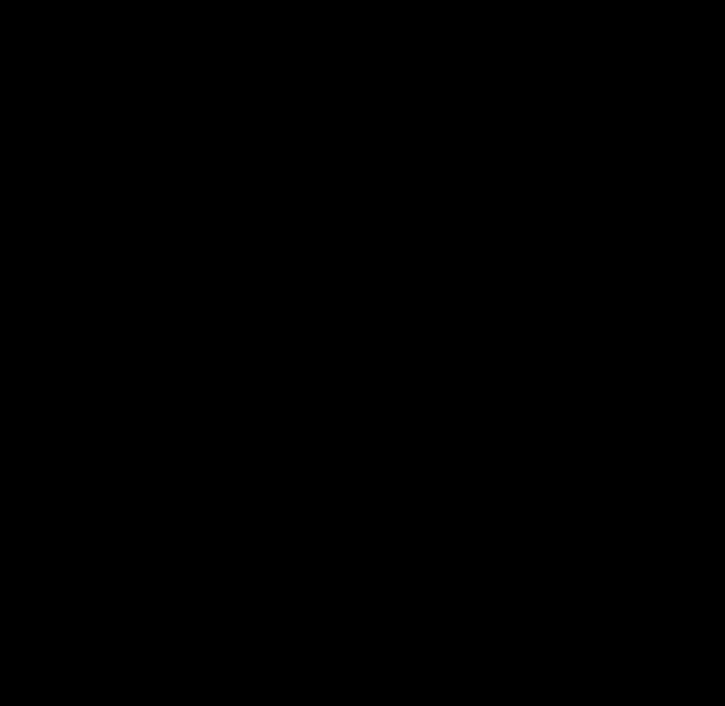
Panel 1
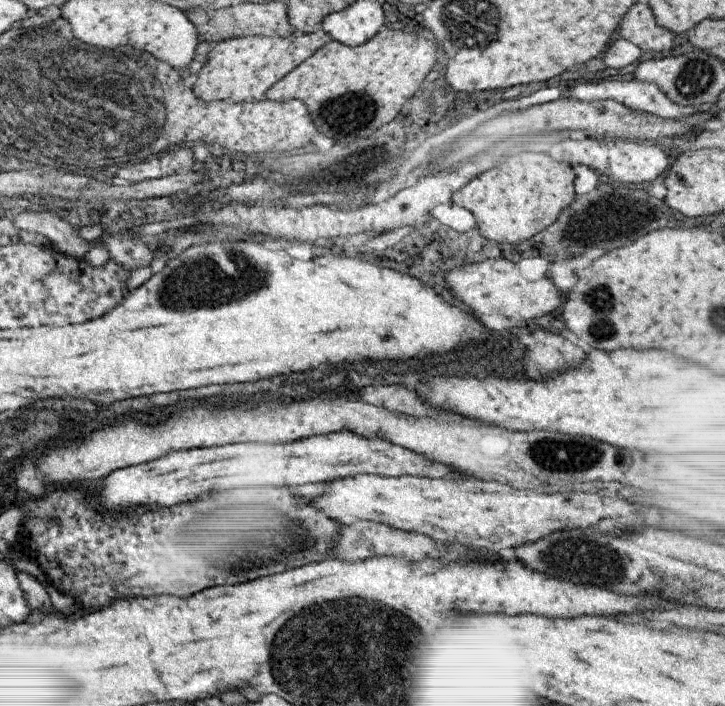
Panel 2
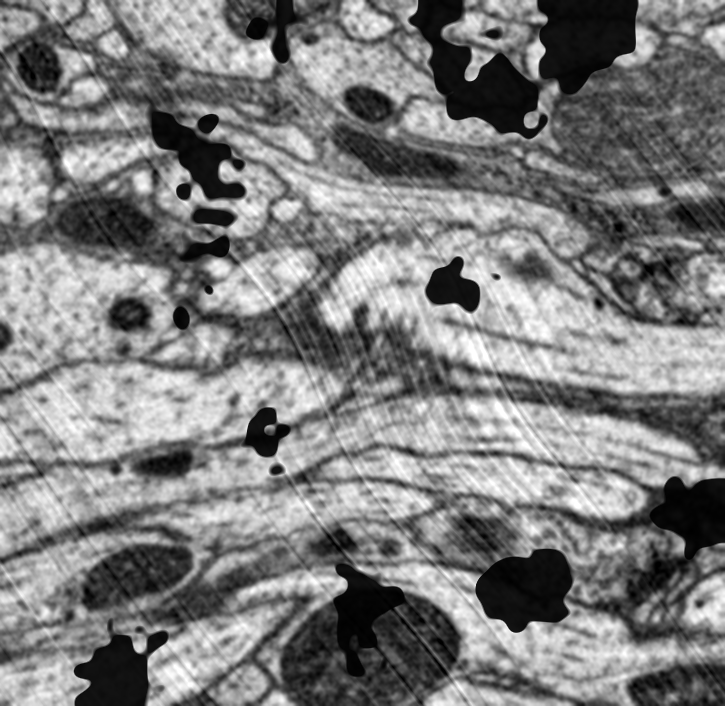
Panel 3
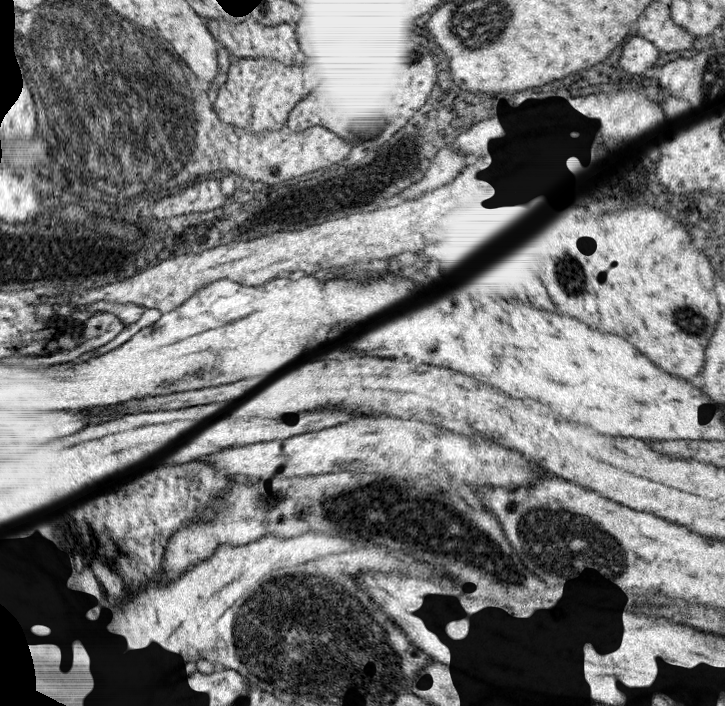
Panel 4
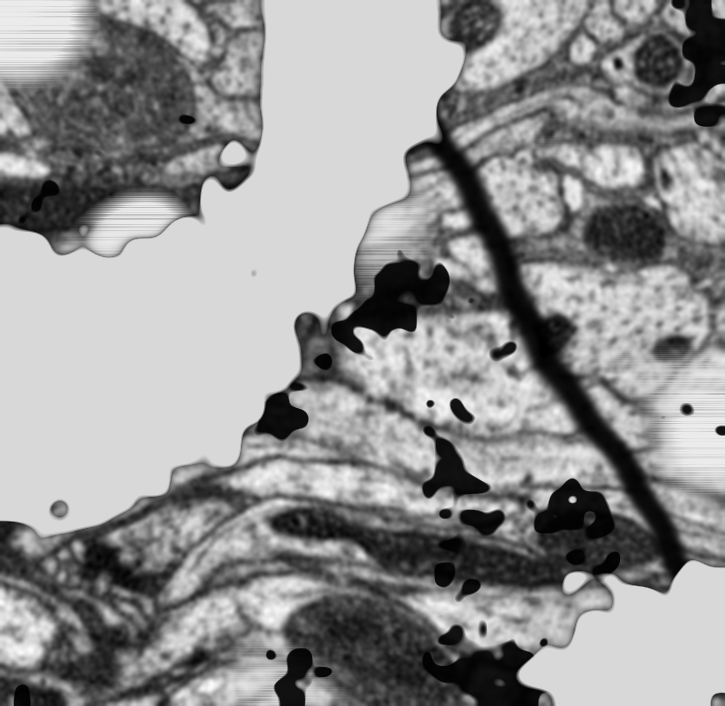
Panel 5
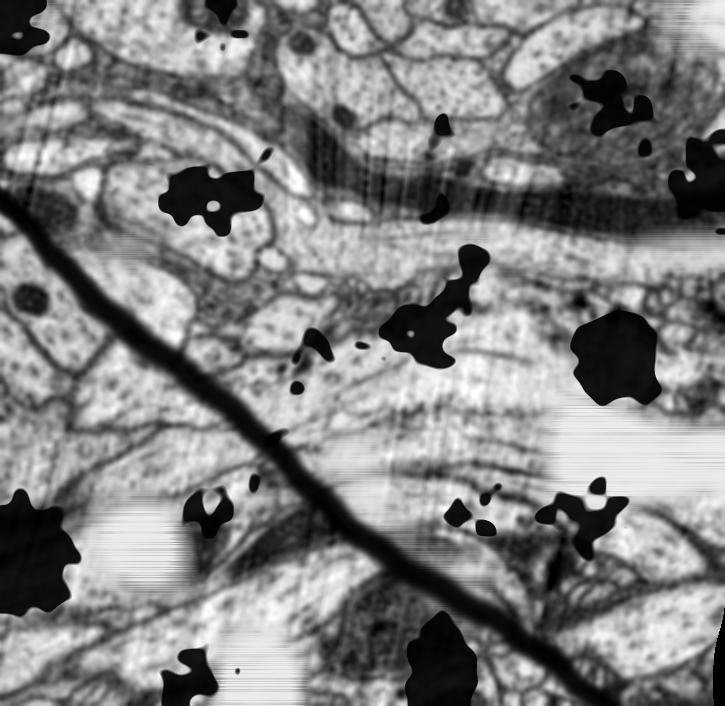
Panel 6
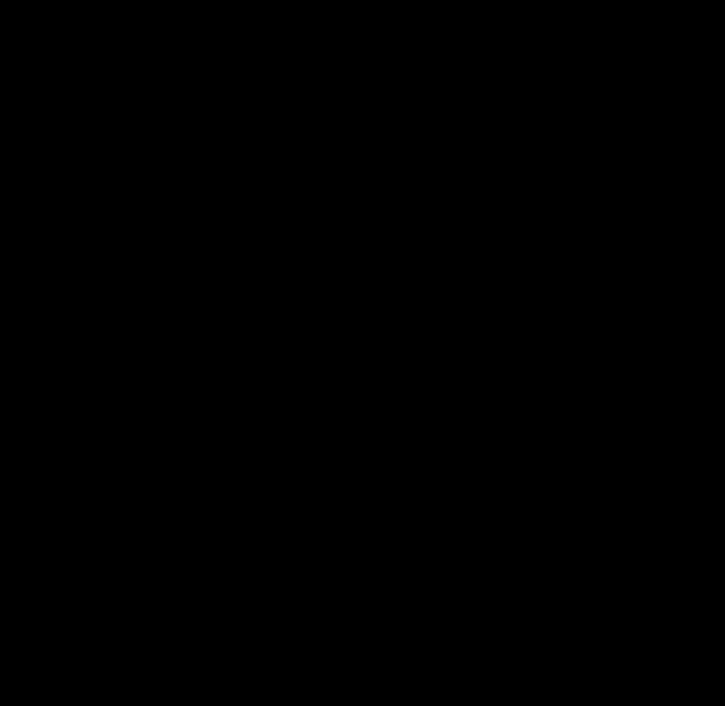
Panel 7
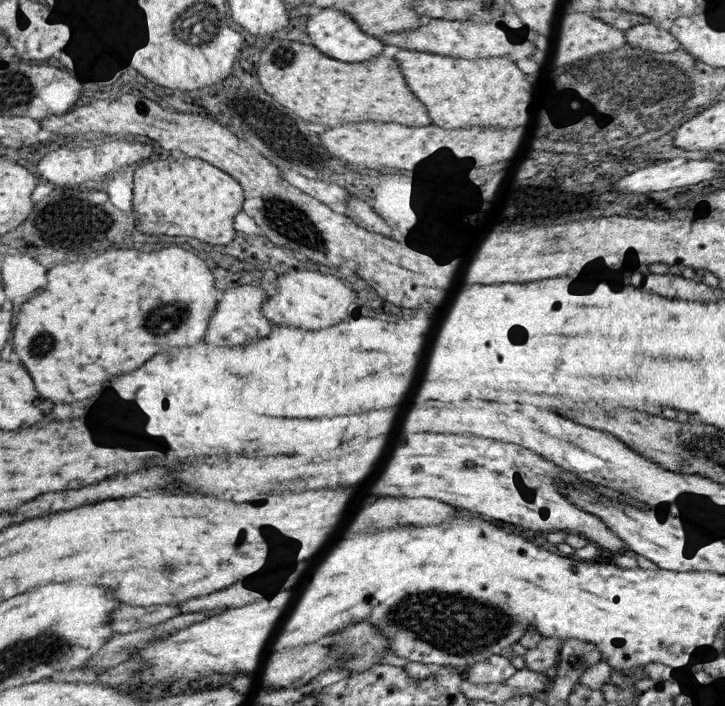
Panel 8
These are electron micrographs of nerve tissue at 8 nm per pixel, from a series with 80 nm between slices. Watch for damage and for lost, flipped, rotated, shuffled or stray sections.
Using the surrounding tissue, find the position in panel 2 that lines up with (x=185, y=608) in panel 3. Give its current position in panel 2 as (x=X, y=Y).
(x=531, y=598)

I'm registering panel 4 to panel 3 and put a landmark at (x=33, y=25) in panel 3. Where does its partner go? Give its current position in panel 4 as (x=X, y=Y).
(x=720, y=34)

